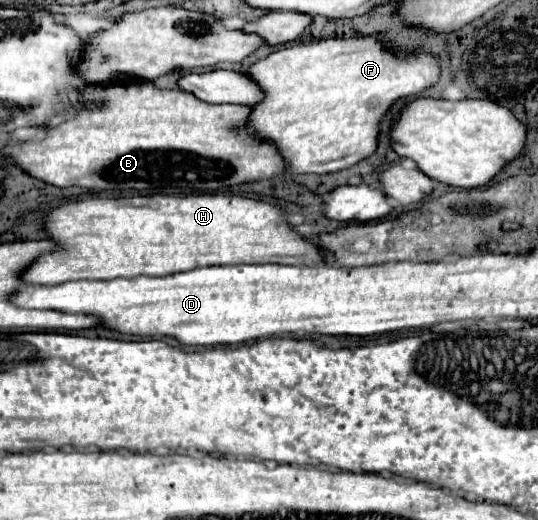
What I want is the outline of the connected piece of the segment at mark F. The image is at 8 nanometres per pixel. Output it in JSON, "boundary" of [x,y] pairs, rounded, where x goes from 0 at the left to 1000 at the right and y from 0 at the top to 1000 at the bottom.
{"boundary":[[[703,71],[669,75],[606,75],[576,87],[546,87],[502,102],[465,125],[457,144],[483,167],[491,190],[465,202],[457,252],[483,263],[520,290],[532,306],[532,329],[561,333],[621,333],[643,325],[699,290],[699,256],[706,225],[747,187],[766,187],[814,156],[814,117],[796,102],[732,106],[706,87]]]}

